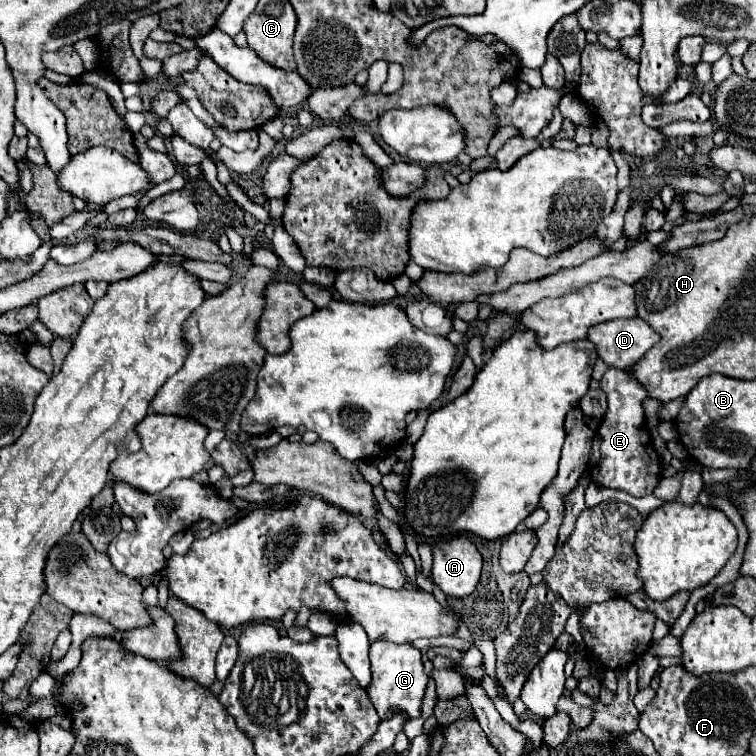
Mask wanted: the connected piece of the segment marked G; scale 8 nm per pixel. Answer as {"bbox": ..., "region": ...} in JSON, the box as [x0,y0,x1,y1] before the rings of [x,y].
{"bbox":[366,640,428,720],"region":[[[378,640],[370,648],[370,664],[372,664],[372,682],[366,688],[370,702],[374,704],[378,716],[382,720],[402,714],[406,720],[422,716],[422,698],[428,684],[428,674],[422,664],[422,654],[412,644],[392,644],[386,640]]]}

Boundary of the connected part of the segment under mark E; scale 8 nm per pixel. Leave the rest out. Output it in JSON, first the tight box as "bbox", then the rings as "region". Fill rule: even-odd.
{"bbox":[590,368,658,496],"region":[[[608,368],[600,380],[600,388],[608,396],[608,412],[602,418],[602,424],[594,436],[592,456],[590,456],[590,478],[592,482],[604,488],[616,488],[628,492],[632,496],[646,496],[652,494],[658,480],[658,452],[652,446],[650,432],[646,428],[646,418],[642,410],[642,400],[648,398],[646,388],[630,378],[628,372],[618,368]]]}

